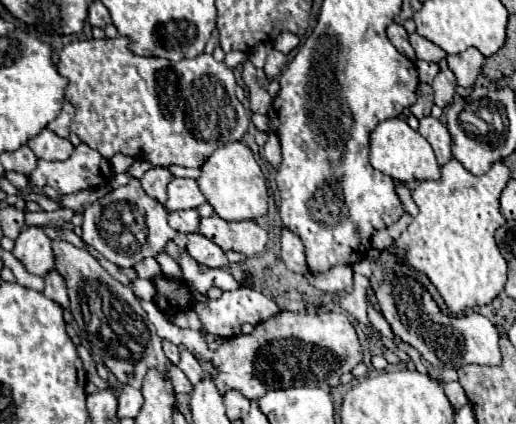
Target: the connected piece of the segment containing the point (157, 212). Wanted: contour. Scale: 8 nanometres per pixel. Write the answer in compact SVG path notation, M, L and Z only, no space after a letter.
M130 178L126 186L114 188L84 210L82 240L116 266L132 268L136 262L162 252L164 244L174 236L176 230L168 224L168 210L150 198L136 178Z

